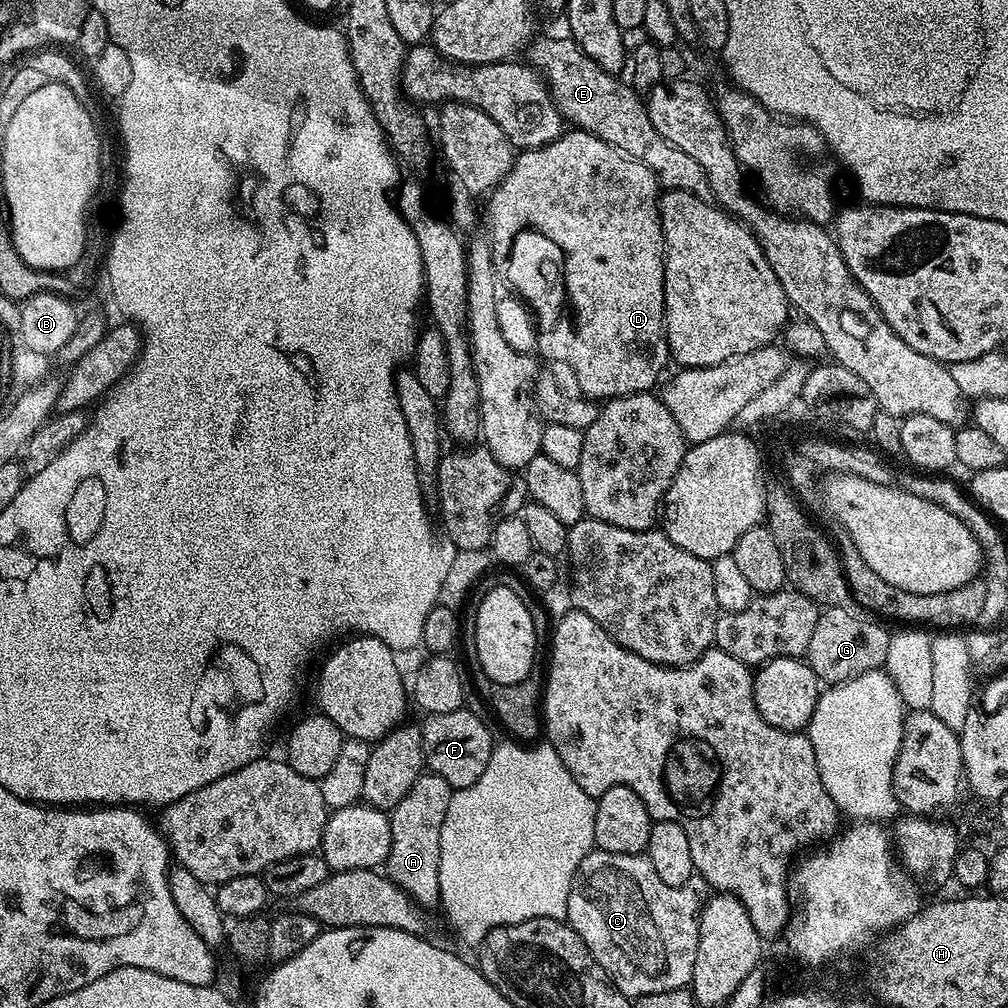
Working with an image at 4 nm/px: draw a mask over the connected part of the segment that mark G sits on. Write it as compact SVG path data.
M839 606L825 607L817 619L806 653L806 662L814 670L816 679L831 686L883 669L890 635L889 629L886 630L883 626L885 627L870 612L853 615Z

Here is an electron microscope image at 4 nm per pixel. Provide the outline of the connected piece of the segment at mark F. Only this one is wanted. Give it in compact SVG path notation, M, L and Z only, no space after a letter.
M463 707L450 714L434 714L425 719L425 724L419 725L427 771L443 778L453 790L470 786L482 778L482 770L486 770L486 762L490 762L494 747L491 730L468 711L467 707Z

